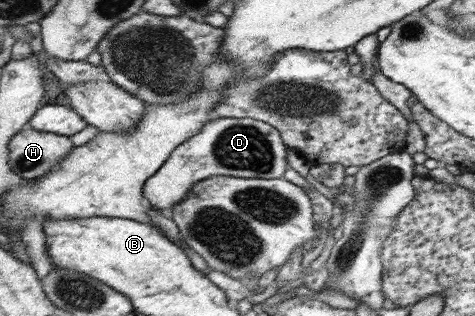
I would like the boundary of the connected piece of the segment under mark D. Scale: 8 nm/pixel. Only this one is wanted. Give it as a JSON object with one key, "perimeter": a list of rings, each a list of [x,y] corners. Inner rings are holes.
{"perimeter":[[[253,118],[213,119],[207,126],[203,126],[203,130],[195,138],[181,144],[157,174],[149,178],[144,187],[144,198],[155,208],[170,213],[175,204],[185,202],[189,198],[189,192],[193,192],[193,186],[197,186],[197,182],[203,182],[206,178],[219,175],[237,178],[283,178],[285,170],[290,168],[288,150],[288,146],[284,146],[280,131],[271,123]]]}

